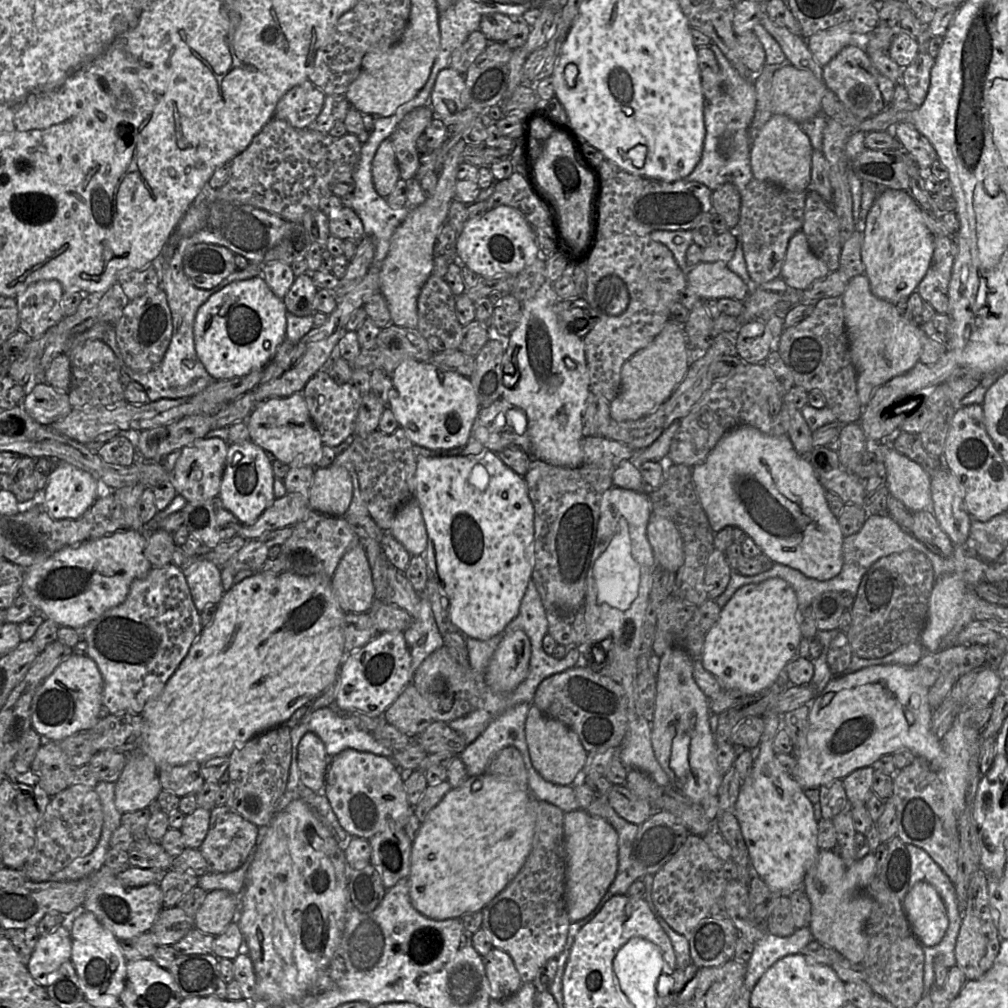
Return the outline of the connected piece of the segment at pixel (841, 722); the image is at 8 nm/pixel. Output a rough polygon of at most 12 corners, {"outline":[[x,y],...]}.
{"outline":[[873,665],[810,704],[803,790],[911,750],[937,770],[938,672]]}

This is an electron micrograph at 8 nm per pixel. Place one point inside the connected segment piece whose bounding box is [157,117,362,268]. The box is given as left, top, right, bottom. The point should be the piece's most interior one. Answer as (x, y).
(284, 170)

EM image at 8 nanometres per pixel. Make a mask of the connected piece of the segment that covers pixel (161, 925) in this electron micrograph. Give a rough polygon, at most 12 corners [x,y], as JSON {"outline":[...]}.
{"outline":[[176,906],[163,908],[149,932],[173,946],[194,928]]}

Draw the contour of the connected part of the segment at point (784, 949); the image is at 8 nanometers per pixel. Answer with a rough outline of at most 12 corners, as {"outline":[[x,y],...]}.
{"outline":[[809,927],[787,937],[765,934],[747,962],[752,991],[772,965],[801,953],[813,940]]}

